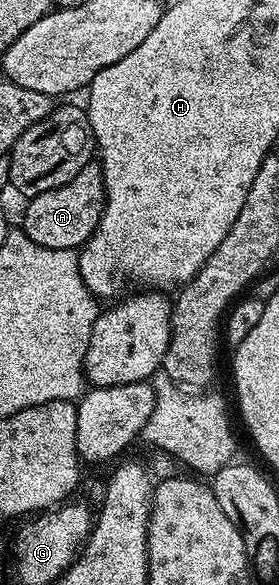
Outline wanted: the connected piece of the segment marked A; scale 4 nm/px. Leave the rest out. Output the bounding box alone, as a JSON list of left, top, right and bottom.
[22,161,104,251]

